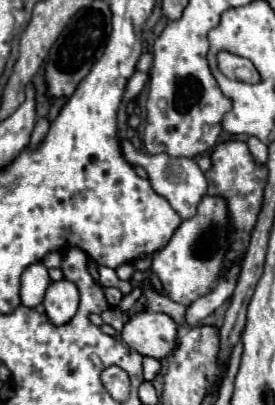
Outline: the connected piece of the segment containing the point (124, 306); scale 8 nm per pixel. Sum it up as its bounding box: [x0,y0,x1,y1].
[119,286,142,312]

